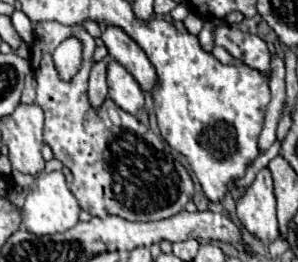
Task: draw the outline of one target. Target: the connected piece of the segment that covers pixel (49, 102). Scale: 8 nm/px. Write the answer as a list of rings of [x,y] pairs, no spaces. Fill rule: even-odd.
[[[56,21],[36,23],[30,63],[38,83],[36,105],[40,105],[46,115],[42,141],[52,147],[54,159],[62,161],[72,171],[72,193],[80,209],[90,215],[118,215],[126,221],[158,221],[172,217],[192,199],[194,183],[176,161],[166,159],[162,139],[154,137],[136,117],[122,111],[112,101],[104,101],[98,111],[90,107],[86,89],[94,47],[94,39],[82,25],[60,25]],[[68,37],[76,37],[82,43],[82,65],[70,81],[64,81],[54,67],[52,53]]]

